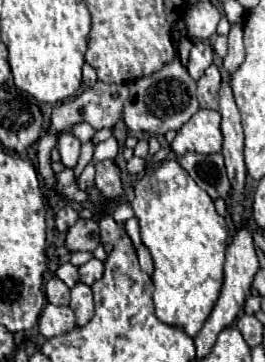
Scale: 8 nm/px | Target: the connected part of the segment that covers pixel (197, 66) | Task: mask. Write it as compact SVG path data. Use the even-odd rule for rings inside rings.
M195 41L193 47L191 47L189 63L187 63L189 75L197 81L211 63L213 63L213 49L211 49L211 45L205 45L203 41Z

